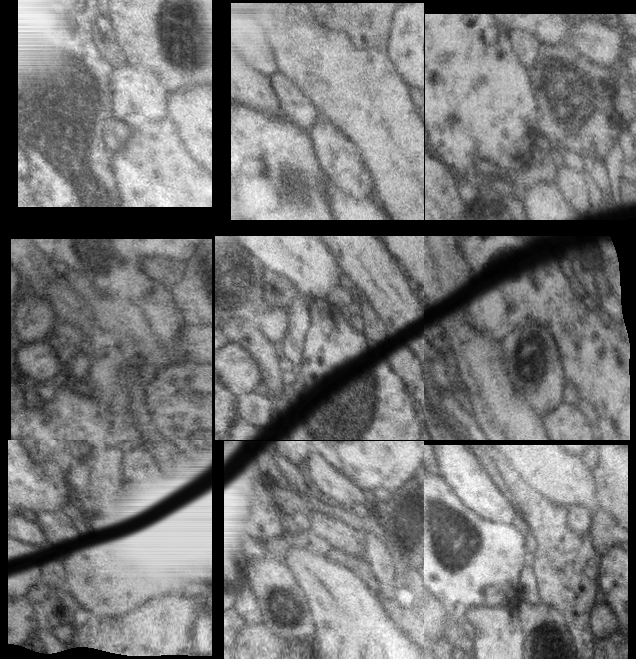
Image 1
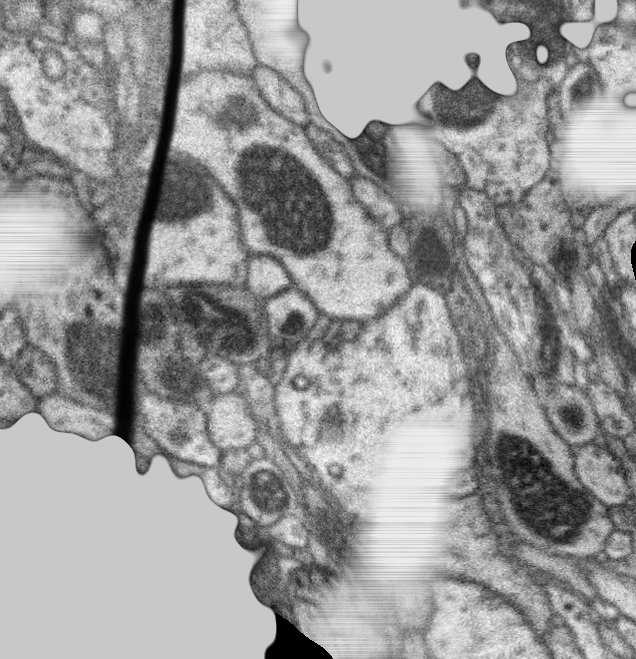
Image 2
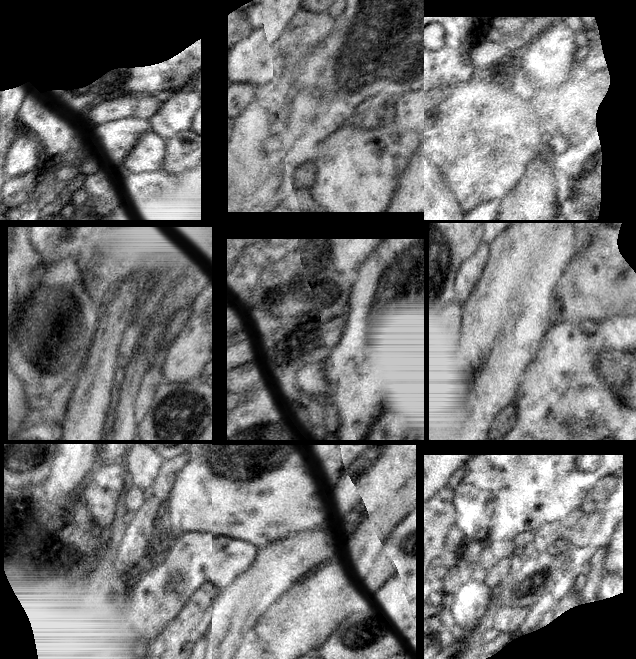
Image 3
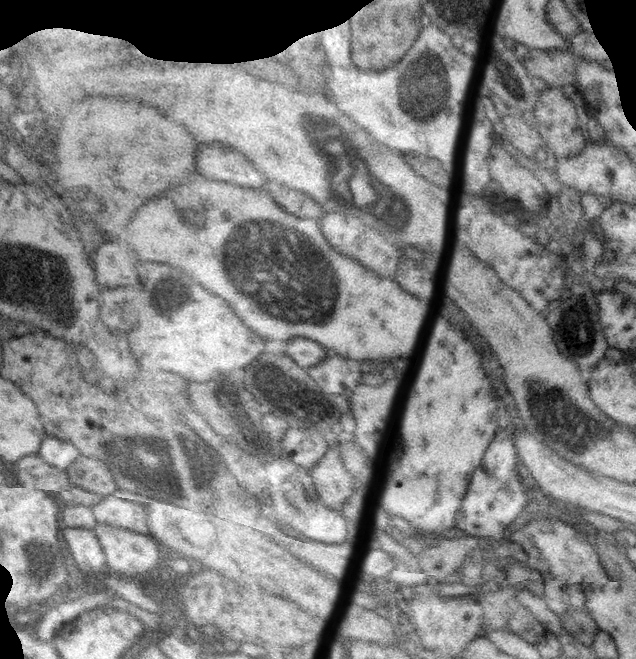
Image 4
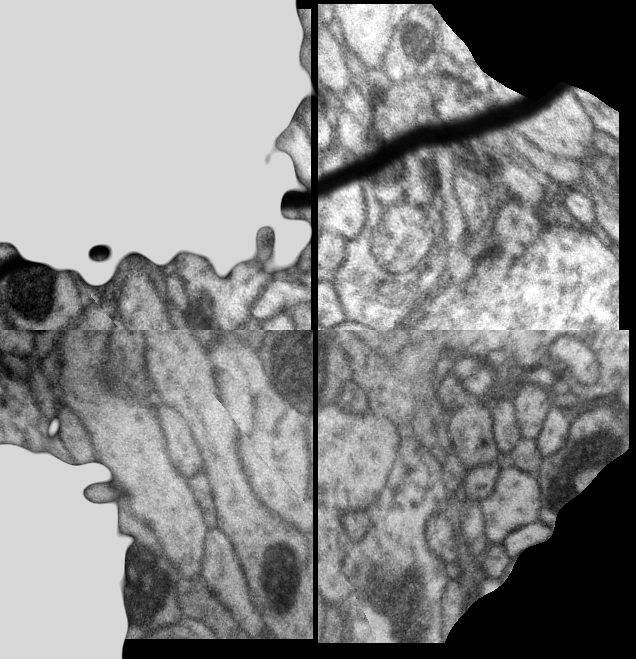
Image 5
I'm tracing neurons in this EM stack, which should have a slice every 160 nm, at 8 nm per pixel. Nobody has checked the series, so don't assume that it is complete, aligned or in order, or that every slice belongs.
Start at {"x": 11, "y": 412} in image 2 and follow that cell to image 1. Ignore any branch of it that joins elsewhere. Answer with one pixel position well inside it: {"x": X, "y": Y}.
{"x": 34, "y": 361}

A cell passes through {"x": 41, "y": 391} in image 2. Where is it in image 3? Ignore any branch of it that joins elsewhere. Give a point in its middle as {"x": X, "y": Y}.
{"x": 184, "y": 146}

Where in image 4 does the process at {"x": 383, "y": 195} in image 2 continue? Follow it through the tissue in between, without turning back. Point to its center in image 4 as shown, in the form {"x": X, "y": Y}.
{"x": 353, "y": 237}

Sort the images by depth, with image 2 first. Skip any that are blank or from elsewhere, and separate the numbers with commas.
2, 4, 3, 1, 5

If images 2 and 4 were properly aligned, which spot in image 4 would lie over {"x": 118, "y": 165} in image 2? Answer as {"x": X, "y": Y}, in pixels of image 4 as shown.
{"x": 82, "y": 295}

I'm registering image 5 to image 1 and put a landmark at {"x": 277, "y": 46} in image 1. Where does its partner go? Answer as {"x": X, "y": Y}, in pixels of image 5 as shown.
{"x": 196, "y": 546}

